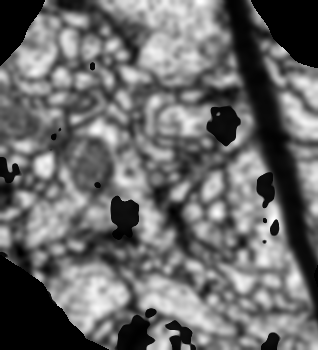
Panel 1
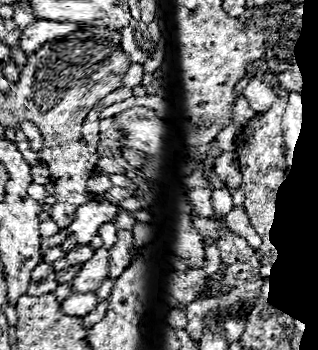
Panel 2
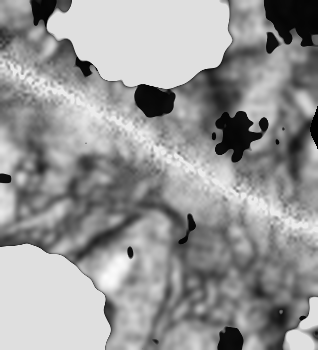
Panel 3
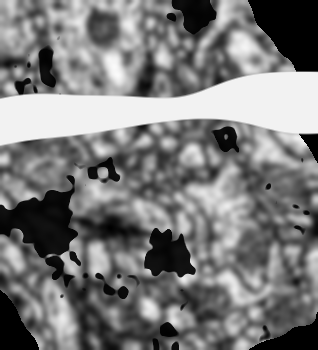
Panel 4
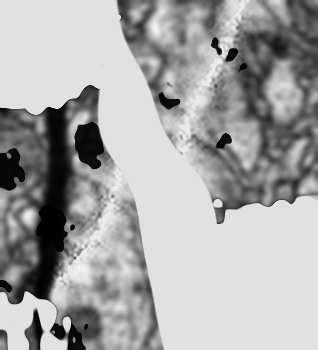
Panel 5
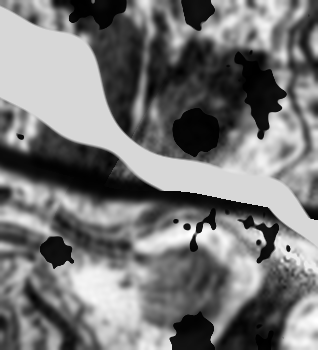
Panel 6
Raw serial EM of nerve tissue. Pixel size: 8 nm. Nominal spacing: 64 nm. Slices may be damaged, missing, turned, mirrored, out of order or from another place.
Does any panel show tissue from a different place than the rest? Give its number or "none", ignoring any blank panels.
6

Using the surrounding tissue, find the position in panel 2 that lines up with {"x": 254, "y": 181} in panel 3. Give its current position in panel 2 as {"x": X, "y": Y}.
{"x": 195, "y": 167}

